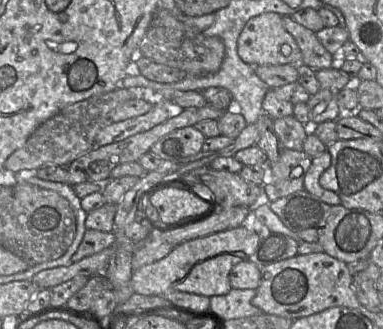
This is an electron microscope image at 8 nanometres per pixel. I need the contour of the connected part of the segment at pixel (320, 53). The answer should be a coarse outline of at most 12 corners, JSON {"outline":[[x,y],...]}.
{"outline":[[282,16],[300,49],[302,65],[314,71],[336,66],[314,32]]}

